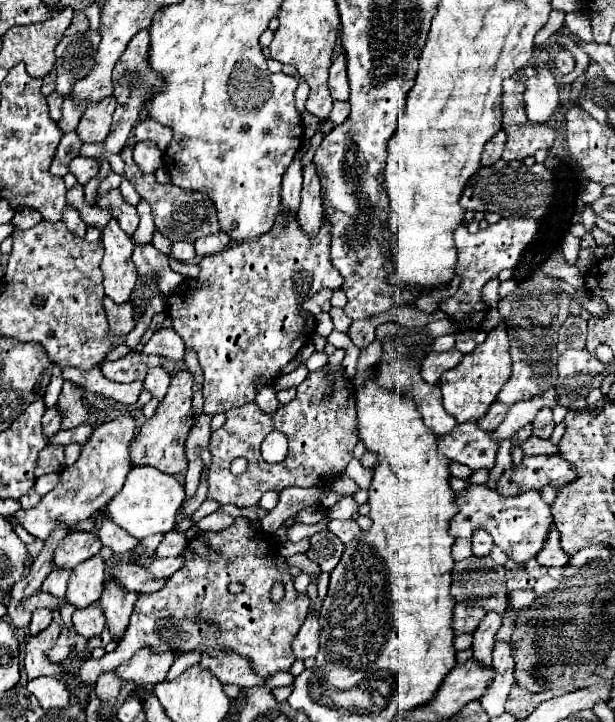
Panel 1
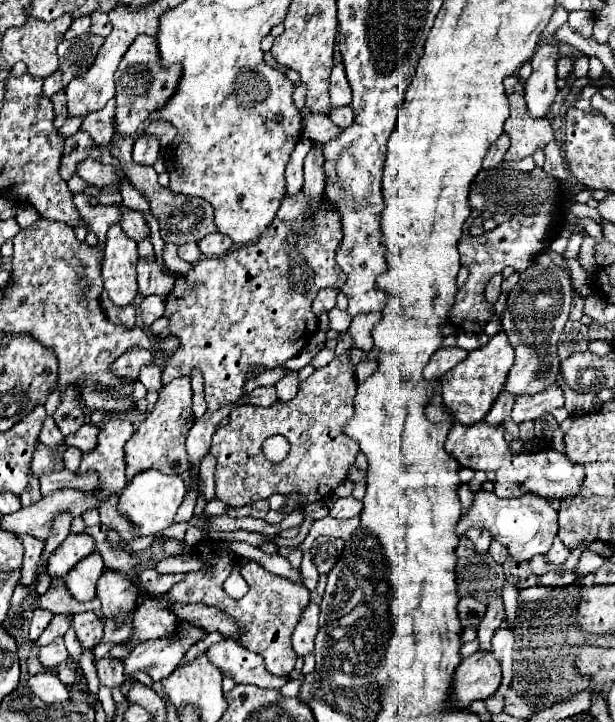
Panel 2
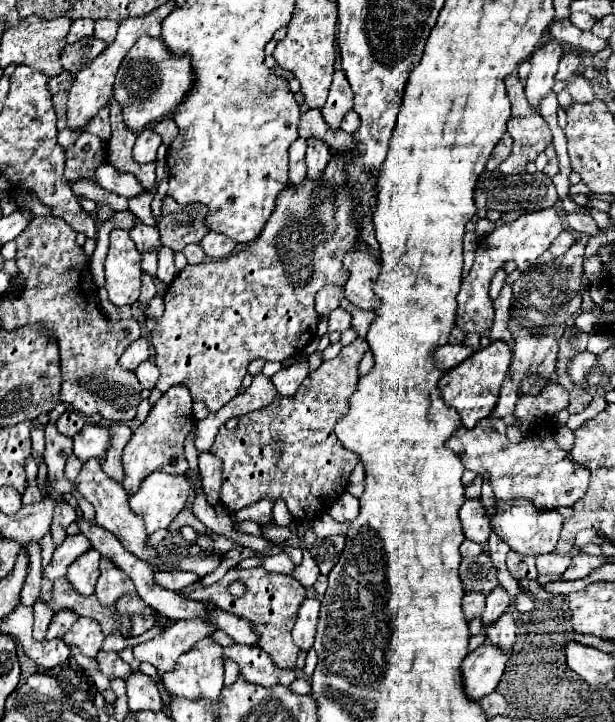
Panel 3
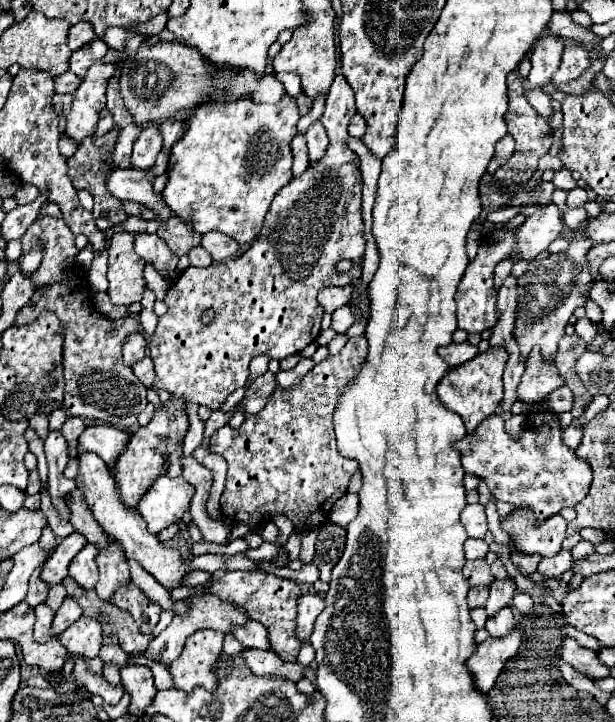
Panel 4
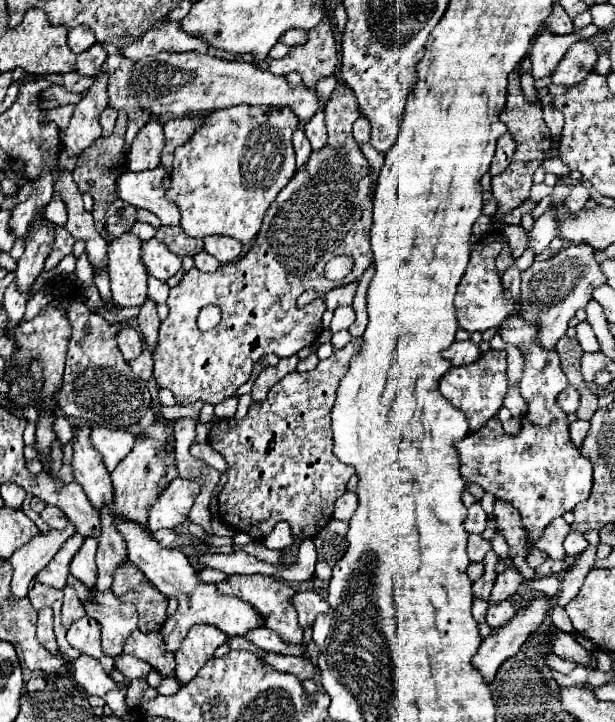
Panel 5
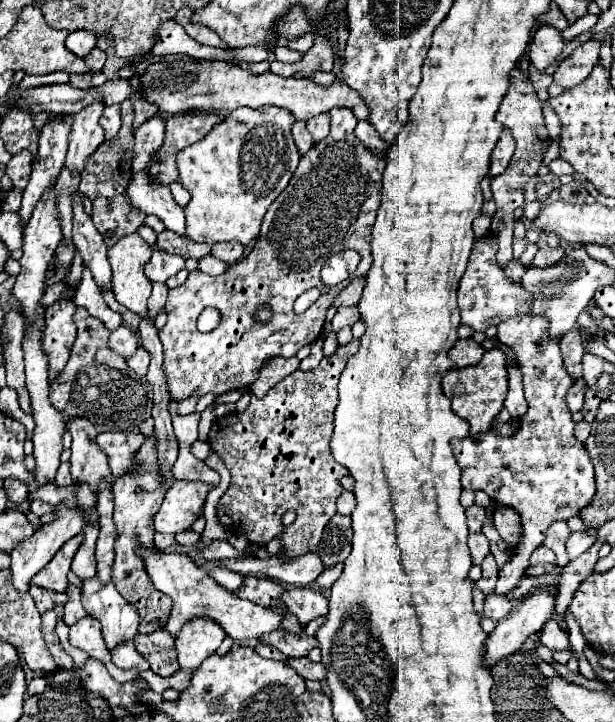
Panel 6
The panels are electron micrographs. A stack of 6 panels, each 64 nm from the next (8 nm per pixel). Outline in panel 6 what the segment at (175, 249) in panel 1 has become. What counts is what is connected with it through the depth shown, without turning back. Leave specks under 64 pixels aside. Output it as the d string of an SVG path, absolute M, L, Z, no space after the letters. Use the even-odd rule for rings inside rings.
M208 254L208 256L204 256L204 258L198 260L198 270L204 272L204 274L218 276L218 274L222 274L226 268L228 268L228 264L222 262L222 260L218 260L218 258L214 258L212 254Z

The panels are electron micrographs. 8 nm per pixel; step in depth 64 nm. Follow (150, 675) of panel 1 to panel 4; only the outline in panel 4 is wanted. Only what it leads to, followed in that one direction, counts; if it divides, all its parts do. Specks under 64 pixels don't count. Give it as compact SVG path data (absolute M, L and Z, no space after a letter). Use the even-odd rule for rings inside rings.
M196 592L196 594L188 596L186 600L190 602L190 610L186 614L174 616L172 624L160 636L150 640L148 648L142 654L142 656L146 656L152 662L162 664L164 668L168 668L176 660L176 656L180 656L180 652L182 652L188 636L192 636L192 632L198 632L202 628L204 630L210 628L210 630L218 630L218 632L230 632L230 626L238 626L238 624L246 624L248 622L248 616L240 608L236 608L232 604L224 604L222 600L218 600L216 596L212 596L208 592Z

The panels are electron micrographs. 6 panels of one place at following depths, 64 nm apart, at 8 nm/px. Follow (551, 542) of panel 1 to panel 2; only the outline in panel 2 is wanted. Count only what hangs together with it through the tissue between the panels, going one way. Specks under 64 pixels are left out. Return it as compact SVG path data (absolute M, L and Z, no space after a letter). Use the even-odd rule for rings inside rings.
M556 538L554 540L554 544L552 544L552 548L544 554L544 558L548 560L548 564L554 564L554 566L560 566L560 564L564 564L566 562L566 558L570 556L570 550Z

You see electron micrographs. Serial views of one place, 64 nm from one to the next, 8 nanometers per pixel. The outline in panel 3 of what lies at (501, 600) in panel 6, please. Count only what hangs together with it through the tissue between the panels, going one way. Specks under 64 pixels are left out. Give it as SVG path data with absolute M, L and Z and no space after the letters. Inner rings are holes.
M506 612L488 630L488 640L492 644L500 646L504 652L510 652L514 648L514 638L516 638L516 624L514 624L514 618L512 618L512 612Z

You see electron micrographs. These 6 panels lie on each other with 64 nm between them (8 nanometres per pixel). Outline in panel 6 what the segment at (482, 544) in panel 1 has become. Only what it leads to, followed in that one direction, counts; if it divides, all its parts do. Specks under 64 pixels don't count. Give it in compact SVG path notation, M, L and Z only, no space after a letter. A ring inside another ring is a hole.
M474 504L474 506L470 506L470 508L466 510L466 518L468 518L468 528L470 528L470 532L476 534L476 532L482 530L482 524L484 524L484 520L486 520L486 512L484 512L482 506Z

